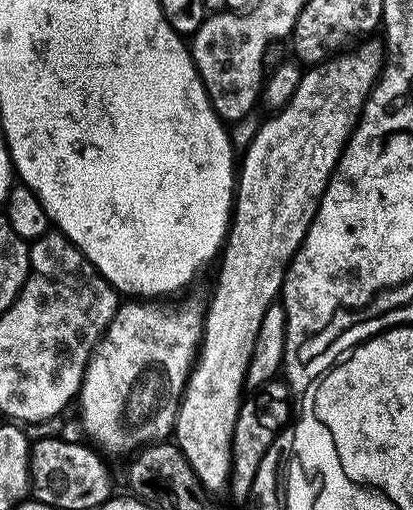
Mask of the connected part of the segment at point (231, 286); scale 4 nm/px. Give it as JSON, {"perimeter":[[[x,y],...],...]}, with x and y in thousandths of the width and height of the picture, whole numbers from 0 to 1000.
{"perimeter":[[[881,78],[838,102],[814,106],[809,114],[751,131],[719,165],[719,180],[709,180],[685,214],[656,227],[649,239],[646,233],[630,237],[617,273],[596,280],[591,294],[598,296],[591,302],[586,296],[559,447],[525,514],[530,539],[521,545],[521,578],[511,594],[504,590],[496,600],[492,665],[482,671],[482,692],[443,763],[419,845],[424,873],[458,902],[477,941],[504,965],[547,963],[554,953],[564,843],[593,778],[598,724],[603,706],[613,706],[613,682],[632,651],[632,625],[685,575],[695,527],[734,480],[748,439],[772,414],[772,394],[801,351],[801,339],[831,304],[835,282],[869,245],[889,190],[927,141],[932,90],[925,80],[908,80]]]}

